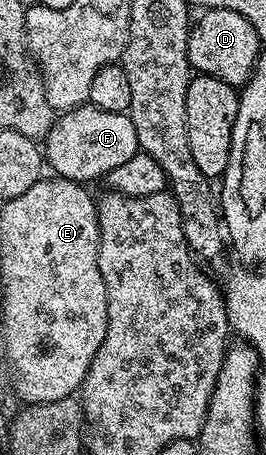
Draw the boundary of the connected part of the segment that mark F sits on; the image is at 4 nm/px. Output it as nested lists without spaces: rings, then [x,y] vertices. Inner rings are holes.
[[[85,103],[62,113],[52,123],[45,137],[45,160],[56,177],[64,180],[102,181],[110,172],[117,170],[133,154],[140,151],[137,142],[137,126],[133,126],[127,112],[110,112]]]

